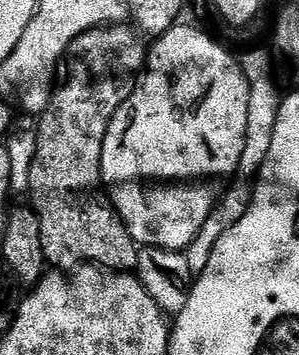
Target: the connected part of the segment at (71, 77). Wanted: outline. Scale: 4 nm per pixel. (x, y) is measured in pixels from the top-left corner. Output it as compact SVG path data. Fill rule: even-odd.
M106 26L92 28L90 32L79 34L71 42L63 61L65 81L56 85L48 104L44 105L41 121L37 124L35 137L37 149L30 168L30 188L27 193L34 214L39 218L41 245L46 265L57 270L76 270L86 266L96 266L111 272L132 273L137 267L138 245L133 243L125 223L117 209L113 207L101 178L101 155L103 142L115 110L133 93L137 78L141 75L146 53L141 52L137 36L126 26Z

